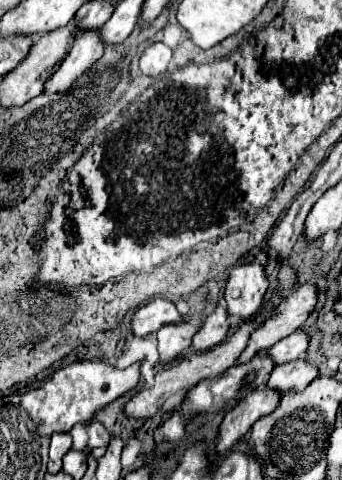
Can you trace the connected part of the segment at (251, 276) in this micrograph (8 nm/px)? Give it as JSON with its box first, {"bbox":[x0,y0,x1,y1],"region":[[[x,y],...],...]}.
{"bbox":[224,263,268,319],"region":[[[248,263],[232,267],[226,281],[224,299],[230,315],[248,319],[262,305],[262,297],[268,289],[268,279],[260,263]]]}

